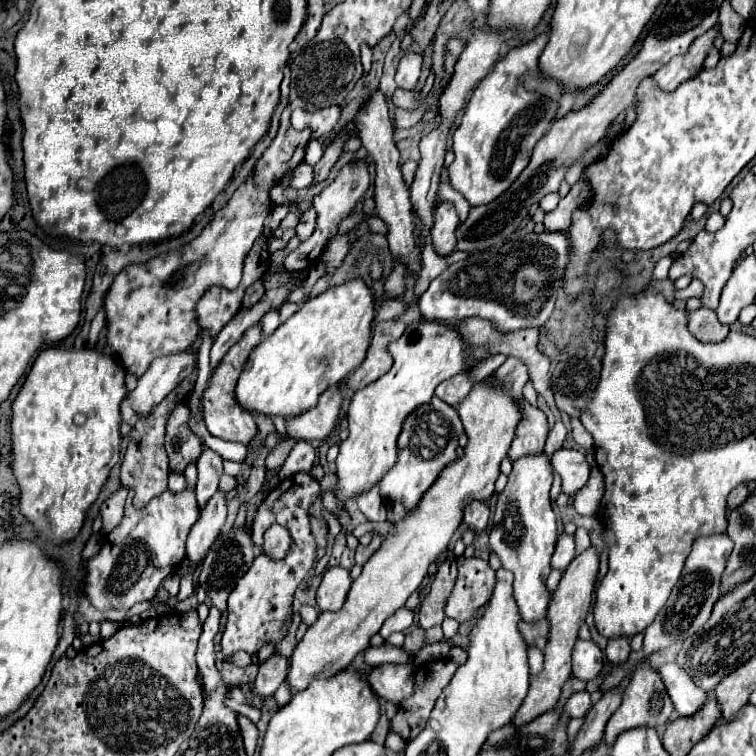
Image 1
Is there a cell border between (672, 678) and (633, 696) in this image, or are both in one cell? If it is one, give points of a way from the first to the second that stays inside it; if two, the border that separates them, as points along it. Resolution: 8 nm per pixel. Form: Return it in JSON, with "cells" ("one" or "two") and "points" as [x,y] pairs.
{"cells":"two","points":[[656,669],[656,673],[659,674],[660,681],[663,681],[664,689],[667,691],[668,697],[671,699],[674,709]]}

